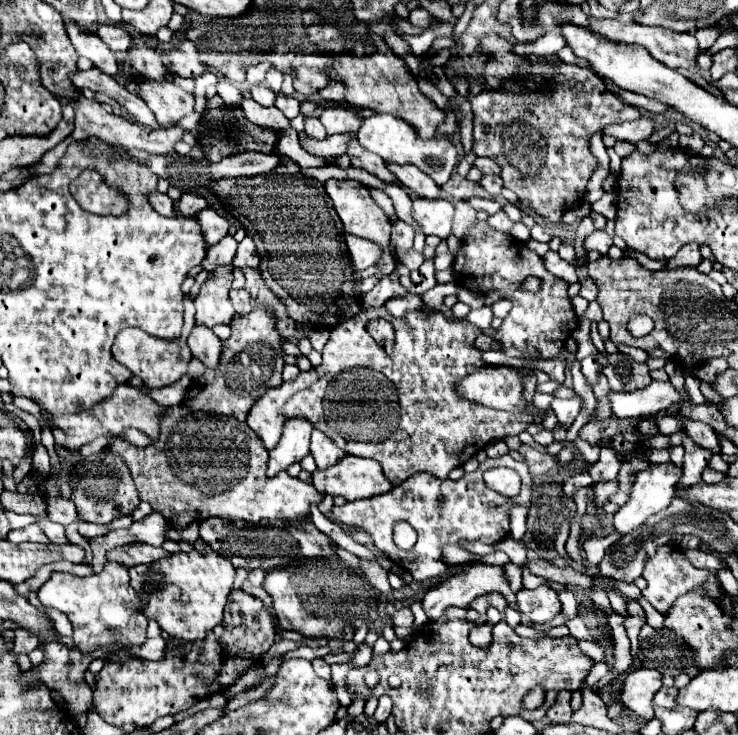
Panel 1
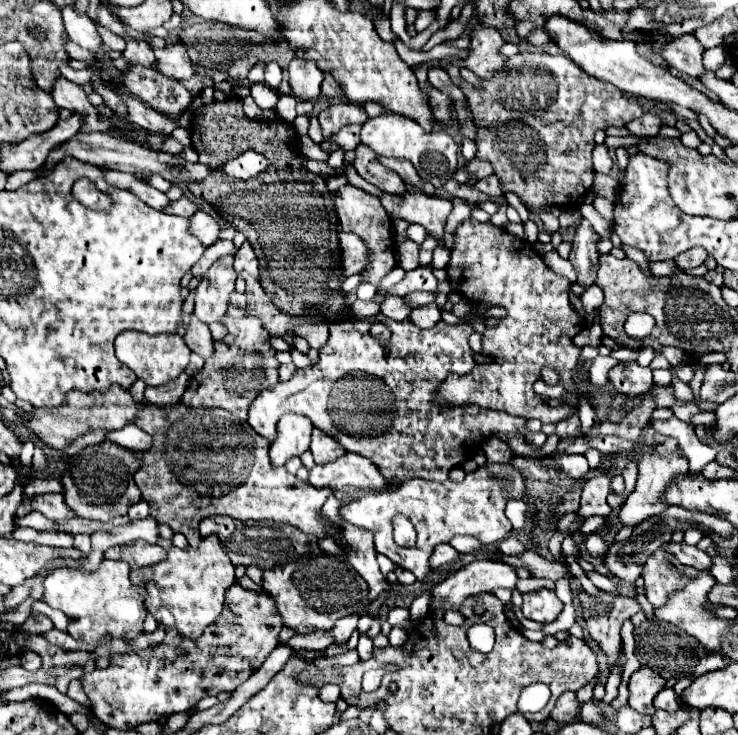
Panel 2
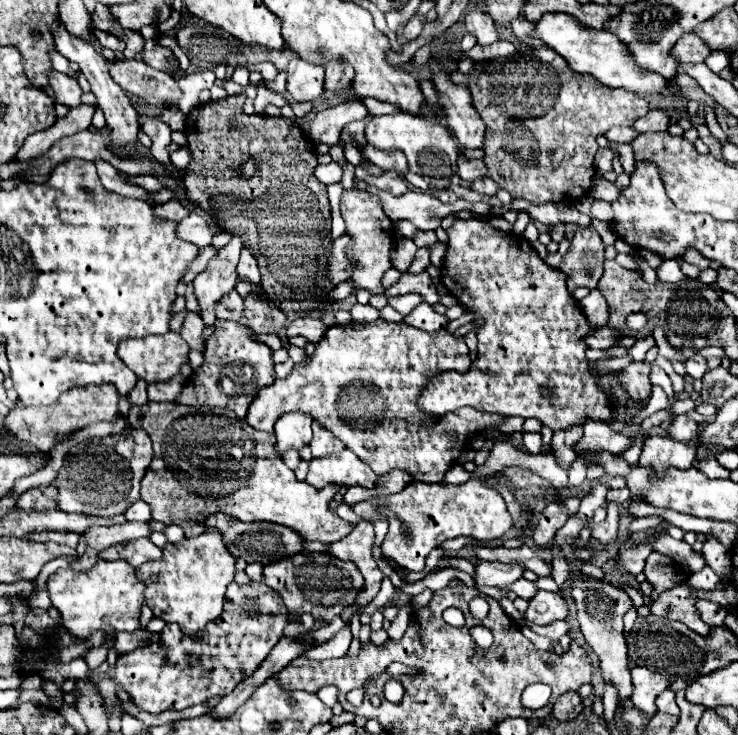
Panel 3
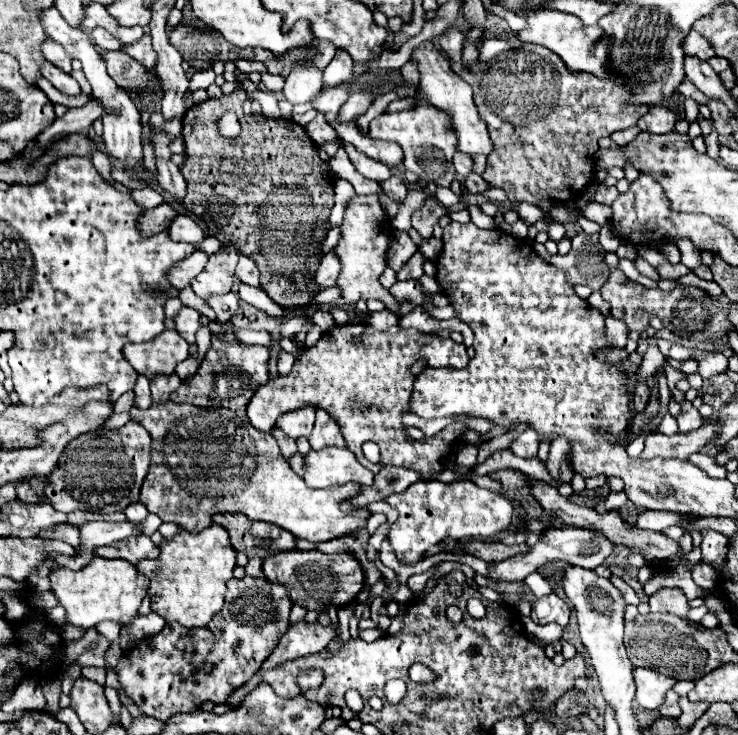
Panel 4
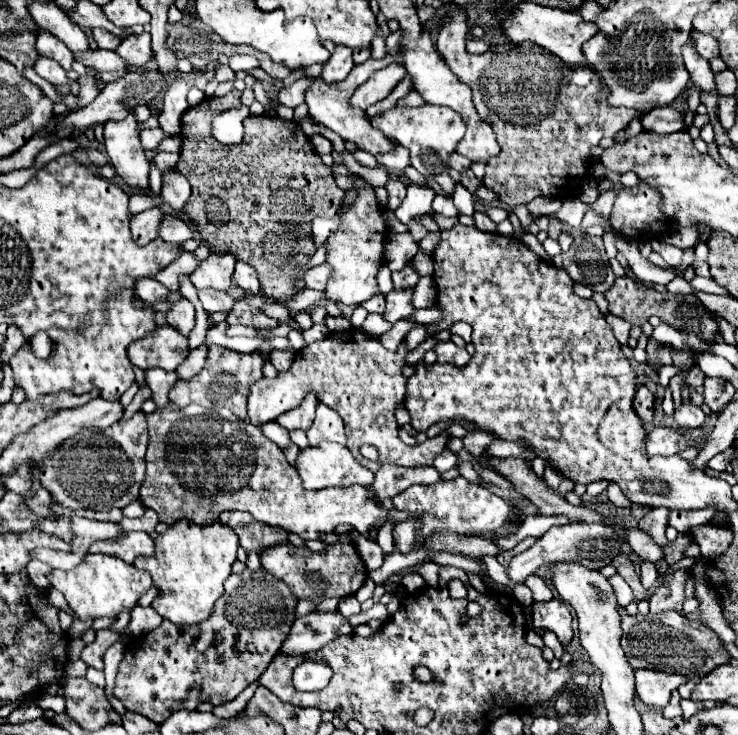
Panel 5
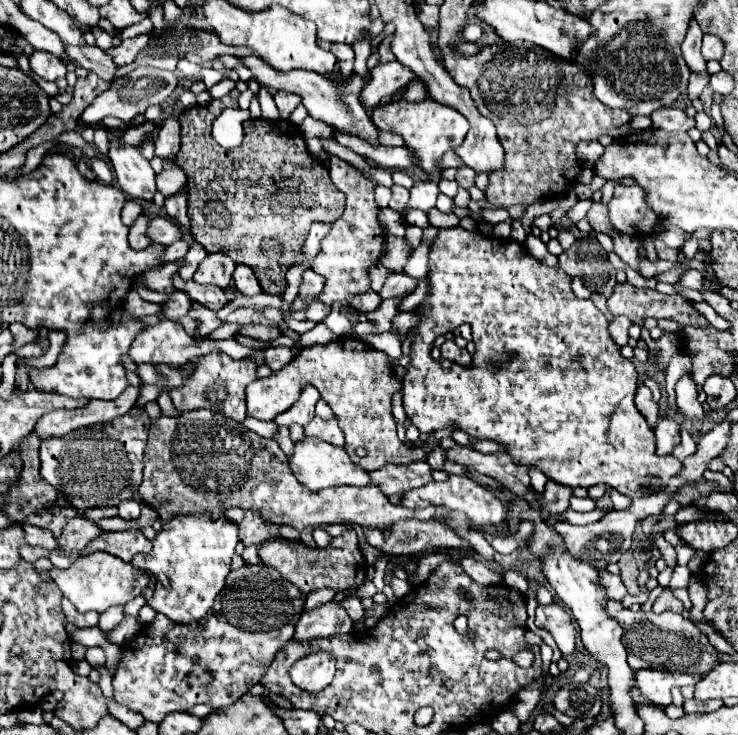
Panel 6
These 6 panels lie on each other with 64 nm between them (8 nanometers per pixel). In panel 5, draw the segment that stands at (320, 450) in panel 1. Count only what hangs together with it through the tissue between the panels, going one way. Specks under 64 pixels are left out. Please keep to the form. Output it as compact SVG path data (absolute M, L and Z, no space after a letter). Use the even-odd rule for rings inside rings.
M318 404L316 408L316 420L312 424L312 428L306 432L310 446L318 446L324 440L330 442L338 442L338 444L346 444L346 434L344 434L344 424L340 420L340 416L330 410L324 404Z

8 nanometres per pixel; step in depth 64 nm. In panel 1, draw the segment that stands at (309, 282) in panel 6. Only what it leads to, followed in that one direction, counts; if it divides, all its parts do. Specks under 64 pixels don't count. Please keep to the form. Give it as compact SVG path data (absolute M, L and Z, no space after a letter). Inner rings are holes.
M346 234L346 244L348 244L348 250L350 250L350 258L352 258L352 268L358 272L358 270L364 270L368 266L374 266L376 260L380 258L380 244L374 244L374 242L368 242L368 240L362 240L362 238L356 238L352 234Z

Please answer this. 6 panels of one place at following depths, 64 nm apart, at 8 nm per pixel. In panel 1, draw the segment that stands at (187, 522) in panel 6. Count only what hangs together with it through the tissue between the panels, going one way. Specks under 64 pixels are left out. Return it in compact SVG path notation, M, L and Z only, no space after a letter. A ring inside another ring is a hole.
M196 550L172 554L148 566L130 568L132 588L142 600L142 612L174 640L194 642L204 640L206 634L220 624L228 594L234 584L234 566L214 550L198 554Z

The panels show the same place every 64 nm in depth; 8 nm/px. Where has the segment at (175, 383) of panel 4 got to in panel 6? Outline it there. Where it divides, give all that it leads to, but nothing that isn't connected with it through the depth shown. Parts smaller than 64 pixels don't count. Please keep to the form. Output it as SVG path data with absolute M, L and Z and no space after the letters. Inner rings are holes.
M138 364L138 376L142 382L146 384L152 384L152 382L160 382L162 374L156 370L156 366L152 364ZM162 390L160 396L158 396L158 400L160 400L160 410L162 410L162 414L166 414L166 416L178 416L178 410L174 408L174 404L172 404L172 400L170 400L168 390Z

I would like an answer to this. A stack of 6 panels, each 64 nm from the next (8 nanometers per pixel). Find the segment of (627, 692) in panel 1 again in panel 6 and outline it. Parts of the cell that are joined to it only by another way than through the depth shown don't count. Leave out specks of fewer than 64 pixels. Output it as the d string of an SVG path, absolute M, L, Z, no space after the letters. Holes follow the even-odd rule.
M638 670L636 672L636 686L640 688L642 696L648 704L664 708L672 702L670 690L674 686L688 686L696 684L700 676L688 676L680 672L666 672L666 670Z

